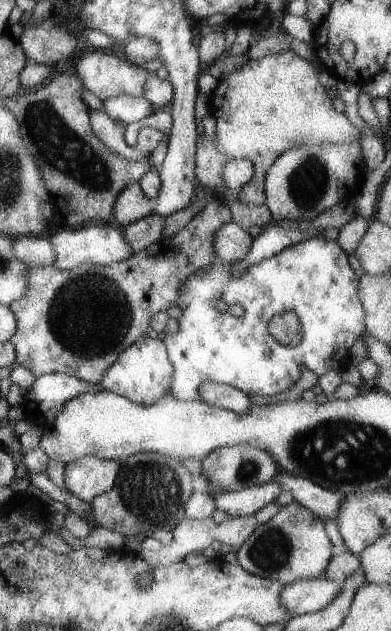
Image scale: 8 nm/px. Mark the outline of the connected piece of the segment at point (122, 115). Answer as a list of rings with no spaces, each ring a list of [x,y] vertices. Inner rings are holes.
[[[120,94],[102,101],[104,102],[104,112],[112,119],[125,124],[139,122],[156,111],[153,105],[144,99],[144,96],[134,97],[128,94]]]

